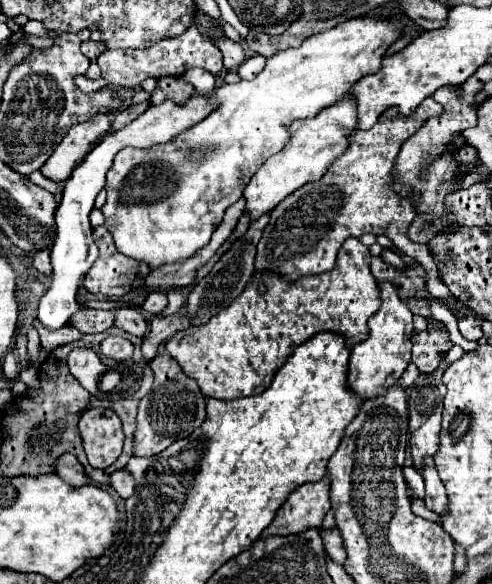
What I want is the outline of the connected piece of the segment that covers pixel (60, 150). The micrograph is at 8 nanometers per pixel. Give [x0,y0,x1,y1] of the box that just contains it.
[40,115,110,181]

